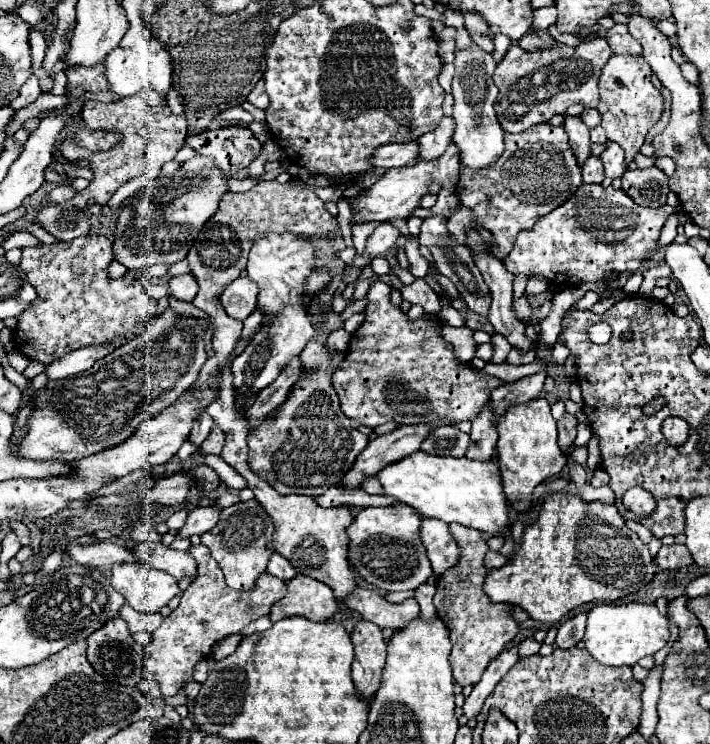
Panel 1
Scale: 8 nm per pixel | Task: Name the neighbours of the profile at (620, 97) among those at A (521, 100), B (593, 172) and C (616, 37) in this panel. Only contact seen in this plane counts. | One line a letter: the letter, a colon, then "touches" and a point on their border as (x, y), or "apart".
A: touches (598, 79)
B: apart
C: touches (627, 54)

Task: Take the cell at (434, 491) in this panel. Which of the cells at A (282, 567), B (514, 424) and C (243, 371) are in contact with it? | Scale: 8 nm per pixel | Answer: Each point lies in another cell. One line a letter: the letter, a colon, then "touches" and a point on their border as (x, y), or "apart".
A: apart
B: touches (501, 481)
C: apart

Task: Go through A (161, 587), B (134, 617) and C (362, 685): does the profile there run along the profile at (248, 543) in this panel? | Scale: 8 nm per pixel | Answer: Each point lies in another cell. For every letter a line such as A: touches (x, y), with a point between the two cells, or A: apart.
A: apart
B: apart
C: apart

